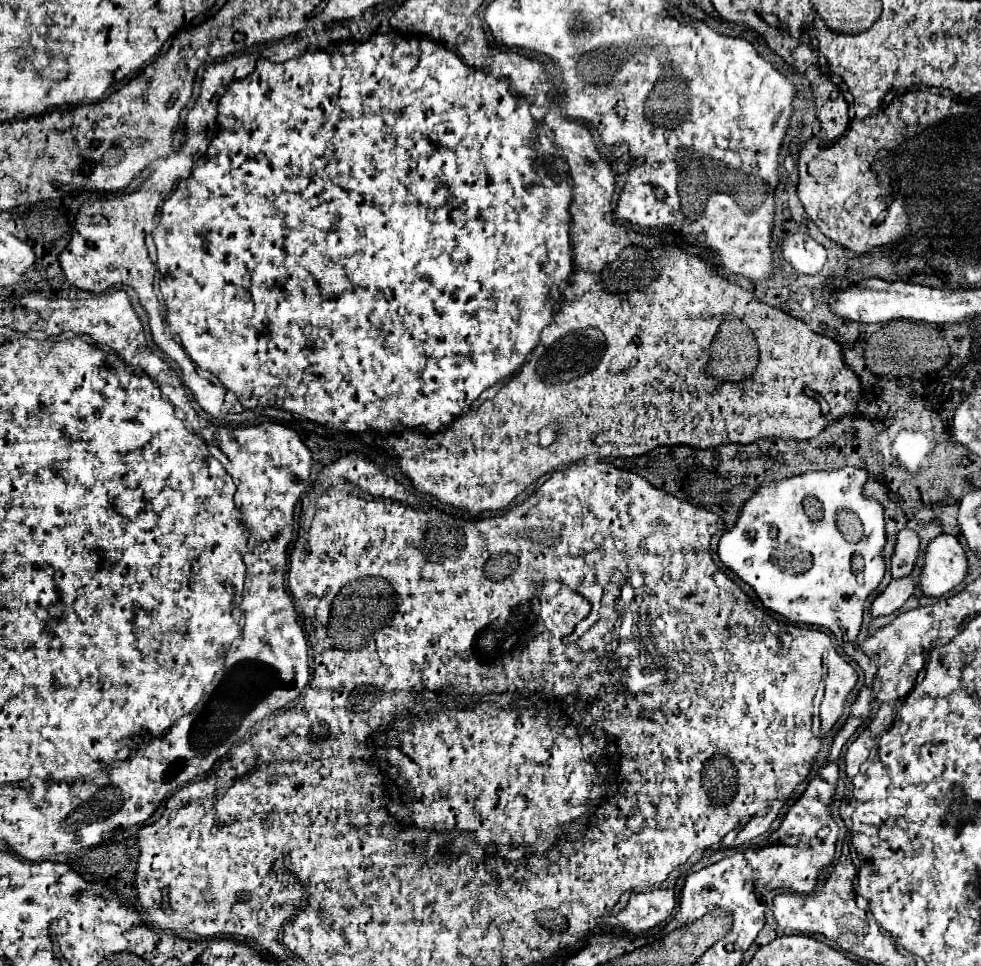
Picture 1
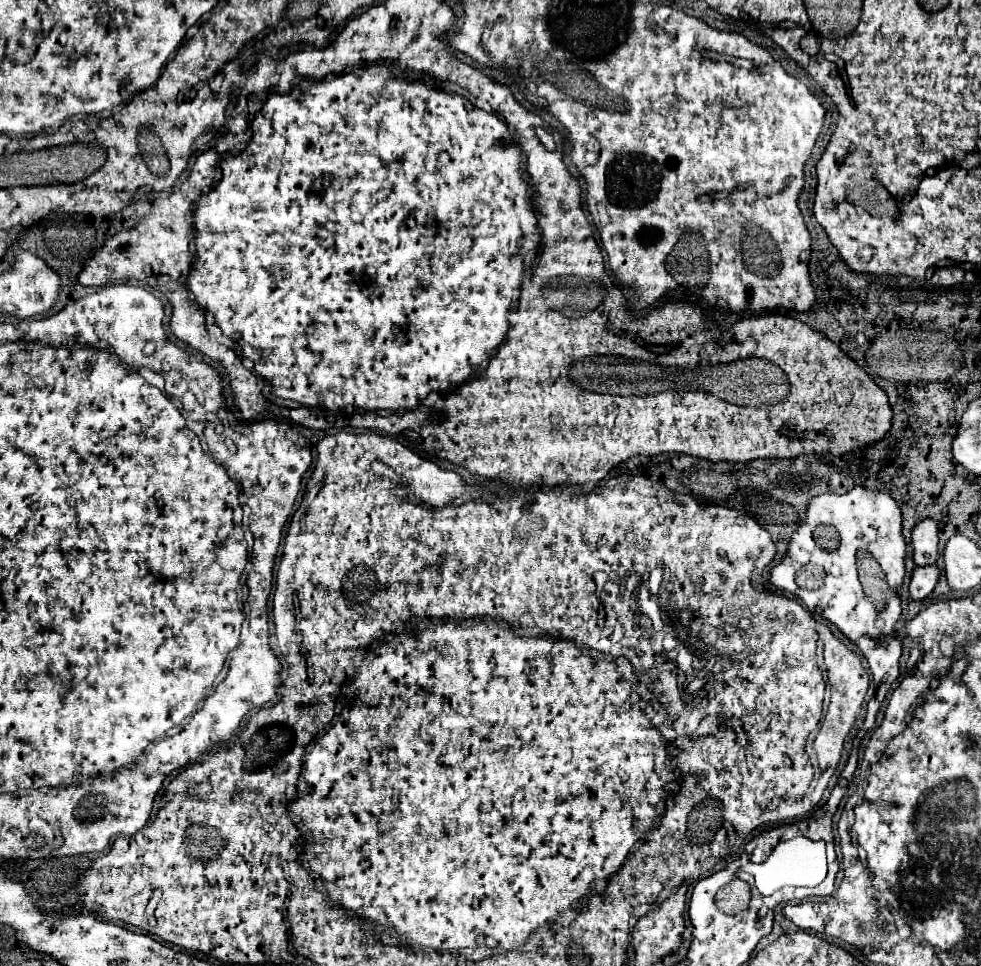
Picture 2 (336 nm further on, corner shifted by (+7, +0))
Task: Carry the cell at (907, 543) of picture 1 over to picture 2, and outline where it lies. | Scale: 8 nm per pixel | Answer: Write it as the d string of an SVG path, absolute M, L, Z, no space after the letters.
M927 518L915 524L911 532L911 544L913 544L913 562L915 566L929 566L937 560L937 522Z

